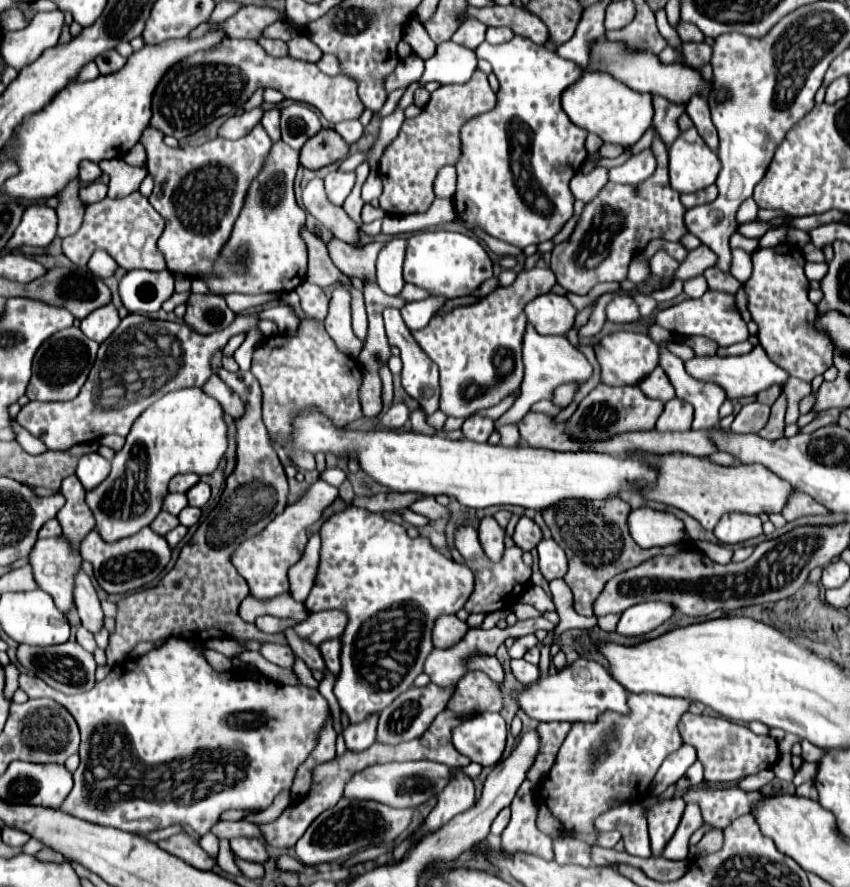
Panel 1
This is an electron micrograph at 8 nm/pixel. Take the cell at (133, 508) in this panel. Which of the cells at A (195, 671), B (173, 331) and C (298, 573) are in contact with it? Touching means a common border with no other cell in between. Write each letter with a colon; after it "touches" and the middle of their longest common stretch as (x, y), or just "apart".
A: apart
B: touches (157, 400)
C: apart

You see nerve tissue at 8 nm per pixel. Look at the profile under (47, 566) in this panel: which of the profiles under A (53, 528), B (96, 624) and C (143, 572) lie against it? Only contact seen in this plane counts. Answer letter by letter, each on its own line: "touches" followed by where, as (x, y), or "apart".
A: touches (49, 536)
B: touches (73, 589)
C: touches (80, 553)

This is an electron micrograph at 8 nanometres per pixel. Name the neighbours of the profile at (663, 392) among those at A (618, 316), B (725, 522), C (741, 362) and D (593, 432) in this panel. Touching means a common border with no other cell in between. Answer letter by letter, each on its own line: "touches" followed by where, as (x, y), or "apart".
A: apart
B: apart
C: apart
D: touches (649, 396)

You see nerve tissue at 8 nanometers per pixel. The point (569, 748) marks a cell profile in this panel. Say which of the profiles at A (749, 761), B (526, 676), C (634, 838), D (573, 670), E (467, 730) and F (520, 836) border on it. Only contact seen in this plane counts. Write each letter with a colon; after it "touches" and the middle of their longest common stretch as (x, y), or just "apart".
A: touches (677, 726)
B: apart
C: touches (613, 808)
D: touches (604, 711)
E: apart
F: touches (536, 819)

